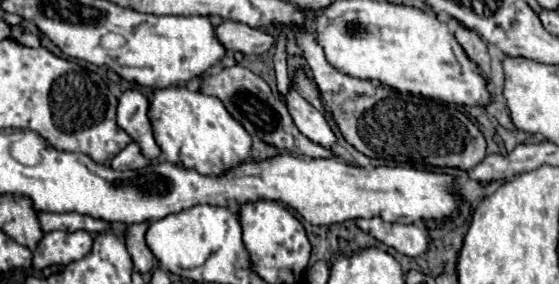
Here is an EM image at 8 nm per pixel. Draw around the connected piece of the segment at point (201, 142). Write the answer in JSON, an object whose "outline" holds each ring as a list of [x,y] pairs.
{"outline":[[[186,85],[154,89],[150,95],[150,121],[156,143],[166,159],[176,165],[196,169],[202,175],[222,175],[226,169],[250,161],[252,137],[224,109],[224,103],[218,97],[190,91]]]}

